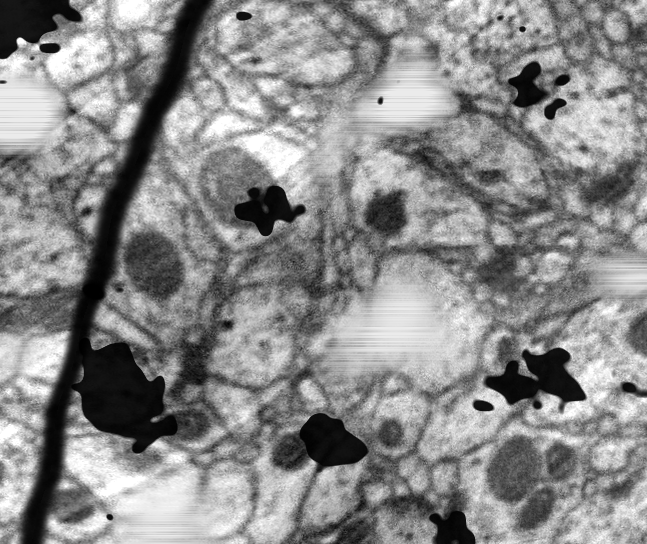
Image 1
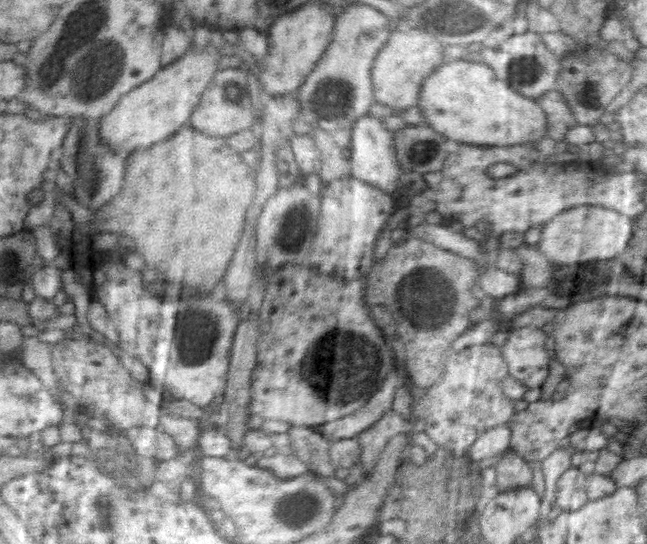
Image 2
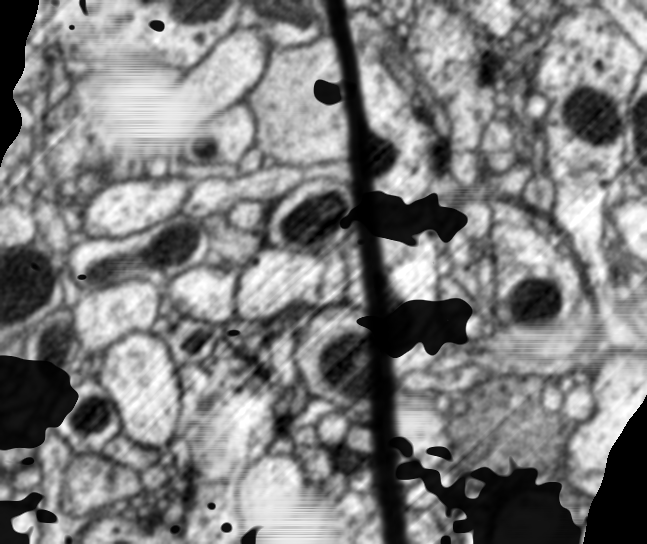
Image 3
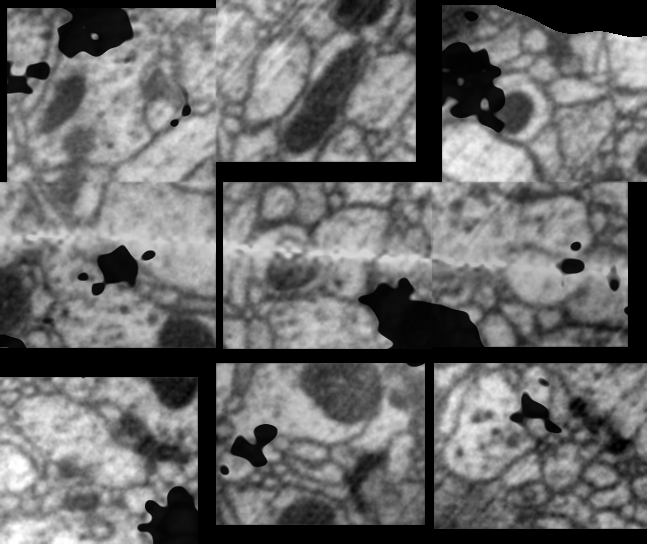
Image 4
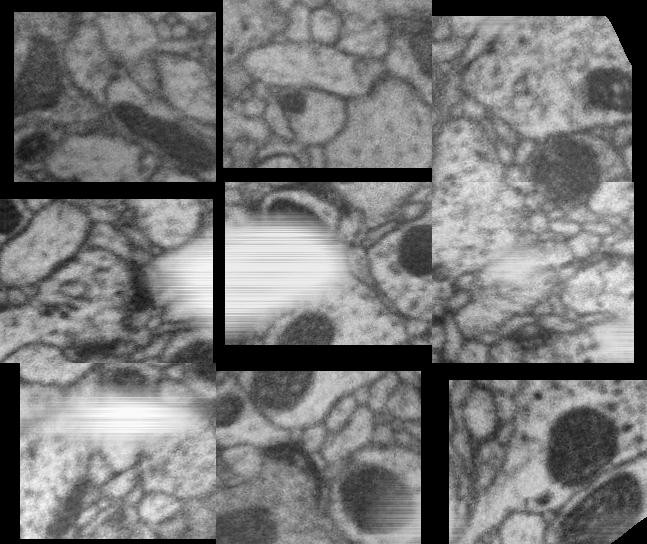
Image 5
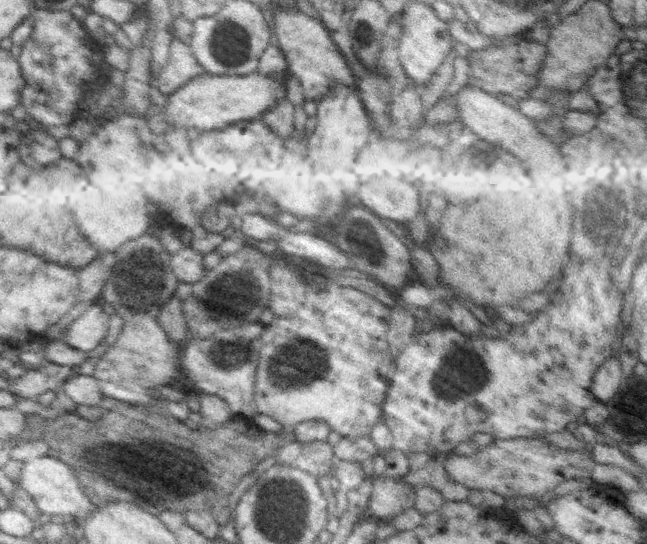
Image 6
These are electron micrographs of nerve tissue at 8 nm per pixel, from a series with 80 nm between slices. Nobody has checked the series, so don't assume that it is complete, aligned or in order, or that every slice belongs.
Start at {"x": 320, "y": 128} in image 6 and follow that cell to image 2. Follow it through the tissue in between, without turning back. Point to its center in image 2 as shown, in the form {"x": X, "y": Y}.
{"x": 372, "y": 158}

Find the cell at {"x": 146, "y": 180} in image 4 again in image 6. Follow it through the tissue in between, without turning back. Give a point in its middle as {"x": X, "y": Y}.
{"x": 496, "y": 122}

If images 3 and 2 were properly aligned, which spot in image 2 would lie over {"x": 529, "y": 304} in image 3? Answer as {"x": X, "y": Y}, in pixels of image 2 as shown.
{"x": 298, "y": 503}

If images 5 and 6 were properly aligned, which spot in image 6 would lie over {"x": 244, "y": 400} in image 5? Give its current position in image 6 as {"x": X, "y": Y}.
{"x": 253, "y": 361}

